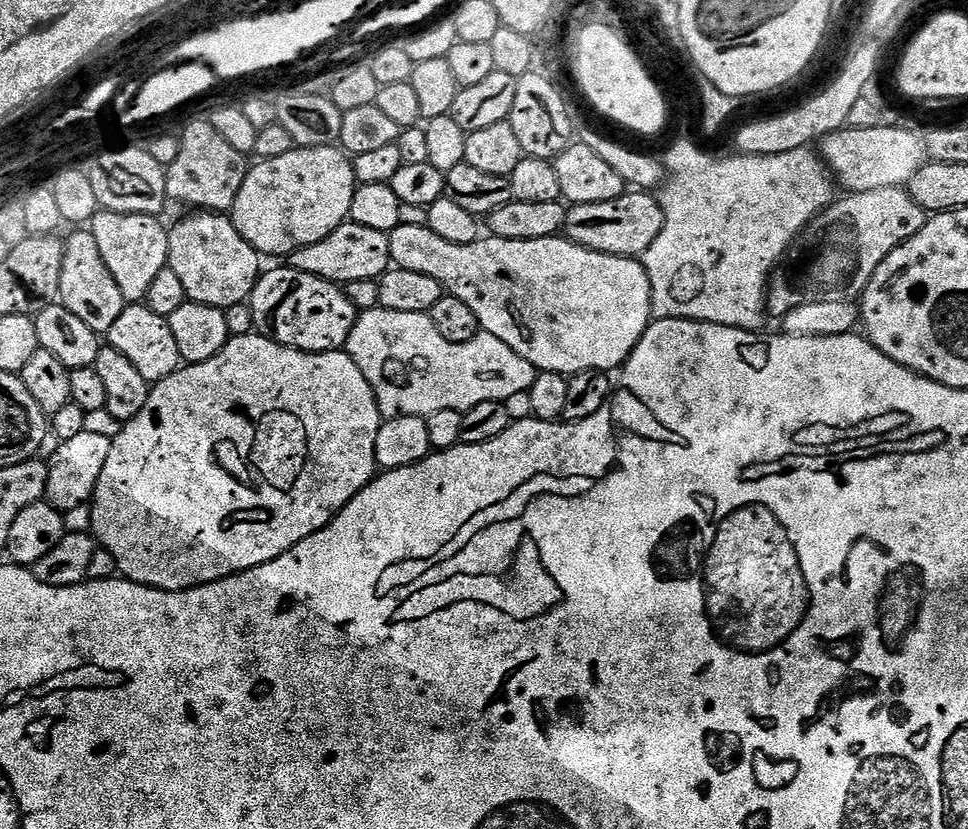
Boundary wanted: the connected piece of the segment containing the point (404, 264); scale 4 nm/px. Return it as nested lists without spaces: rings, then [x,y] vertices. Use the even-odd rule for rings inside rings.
[[[400,224],[390,234],[392,242],[392,264],[402,270],[414,270],[417,274],[426,274],[429,278],[438,278],[445,293],[450,296],[462,298],[474,314],[478,314],[478,322],[481,329],[501,339],[506,346],[517,352],[526,362],[541,372],[557,372],[563,376],[577,376],[580,372],[607,372],[623,368],[630,358],[634,346],[642,338],[642,334],[648,329],[654,317],[652,314],[652,291],[650,290],[650,278],[646,274],[643,263],[639,259],[630,256],[615,256],[605,252],[595,252],[589,248],[578,246],[574,241],[561,238],[559,235],[538,238],[537,240],[507,240],[488,234],[469,245],[455,245],[445,238],[439,237],[428,225],[412,226]]]

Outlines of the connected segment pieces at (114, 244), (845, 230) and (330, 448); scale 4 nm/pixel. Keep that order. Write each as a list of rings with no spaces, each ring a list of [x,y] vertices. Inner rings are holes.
[[[107,210],[97,211],[90,221],[94,242],[98,242],[102,259],[106,266],[110,266],[110,274],[114,274],[114,282],[118,282],[118,290],[122,290],[125,301],[147,301],[158,270],[168,267],[168,228],[160,222],[157,217],[146,214],[122,214]]]
[[[907,187],[866,190],[845,197],[817,213],[792,241],[790,255],[773,271],[768,282],[769,317],[783,318],[790,310],[798,310],[798,306],[810,306],[810,302],[846,302],[863,297],[878,266],[898,245],[914,238],[929,218]]]
[[[268,334],[233,336],[218,354],[214,354],[214,358],[206,358],[206,362],[197,364],[184,364],[164,380],[155,381],[148,393],[146,406],[142,406],[140,413],[121,427],[124,429],[120,433],[112,436],[110,455],[90,501],[93,512],[91,535],[98,541],[99,547],[114,554],[123,579],[167,592],[196,588],[200,584],[257,568],[266,562],[274,562],[274,558],[286,554],[298,546],[298,542],[325,528],[374,479],[378,472],[374,442],[378,439],[381,423],[374,390],[370,382],[366,382],[366,374],[358,370],[354,358],[347,351],[299,352],[297,348],[287,348],[278,343]]]

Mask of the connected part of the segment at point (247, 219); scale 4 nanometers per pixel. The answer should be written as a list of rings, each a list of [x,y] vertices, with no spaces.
[[[297,146],[290,154],[282,154],[282,158],[261,160],[249,167],[230,219],[257,252],[265,257],[287,258],[299,248],[322,242],[326,234],[349,219],[350,202],[354,202],[357,187],[347,152],[336,146]]]

